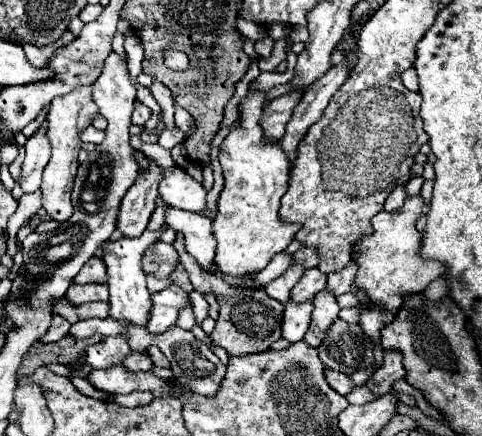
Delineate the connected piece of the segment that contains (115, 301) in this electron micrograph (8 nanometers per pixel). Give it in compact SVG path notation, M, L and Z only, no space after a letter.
M145 231L143 235L139 235L137 239L129 239L129 237L123 237L119 241L105 241L101 245L103 249L103 263L107 267L107 283L109 283L109 305L111 305L111 311L109 315L115 317L115 319L127 319L131 323L139 323L139 325L147 325L147 311L151 309L151 295L147 291L147 283L145 283L145 271L143 271L143 265L141 265L141 259L143 259L143 253L145 249L157 241L161 237L163 231Z

